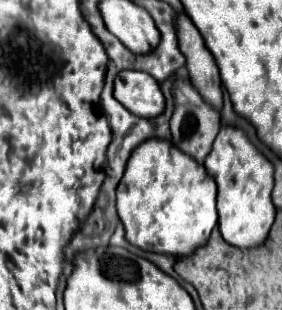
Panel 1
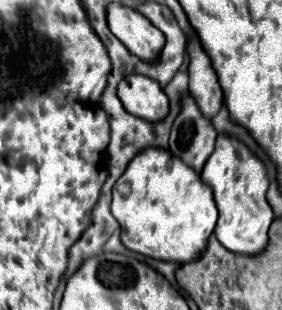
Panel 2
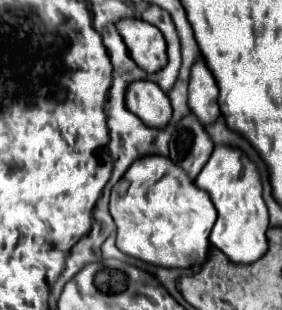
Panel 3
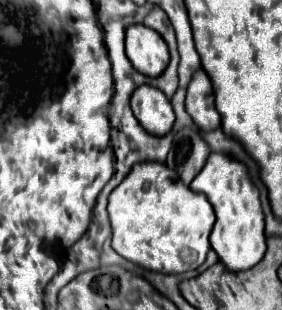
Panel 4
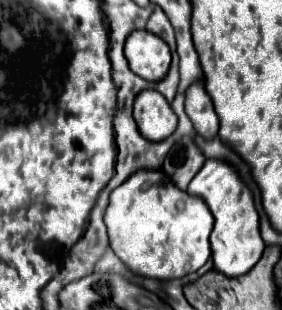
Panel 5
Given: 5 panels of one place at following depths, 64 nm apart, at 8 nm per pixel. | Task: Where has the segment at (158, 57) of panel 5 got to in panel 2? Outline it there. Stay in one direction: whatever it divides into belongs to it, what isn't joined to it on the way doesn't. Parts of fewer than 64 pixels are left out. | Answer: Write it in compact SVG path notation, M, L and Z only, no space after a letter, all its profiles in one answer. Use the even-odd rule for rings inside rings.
M108 4L108 28L140 60L158 60L164 46L164 34L138 10L124 4Z

